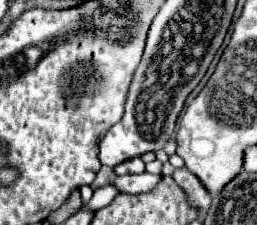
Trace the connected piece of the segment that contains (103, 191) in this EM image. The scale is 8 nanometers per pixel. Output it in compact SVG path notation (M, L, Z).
M114 183L104 185L104 187L100 187L100 189L94 191L92 199L84 205L84 209L102 209L102 207L106 207L118 193L120 193L120 191L114 187Z

